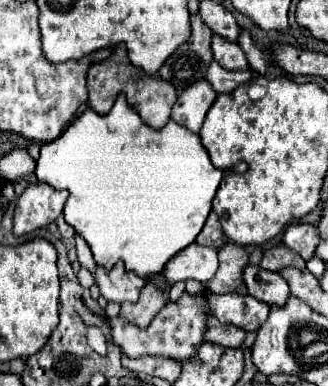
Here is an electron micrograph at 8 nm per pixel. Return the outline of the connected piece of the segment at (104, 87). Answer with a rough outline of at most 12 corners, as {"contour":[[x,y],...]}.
{"contour":[[116,45],[88,71],[88,105],[106,115],[120,93],[144,123],[170,121],[176,89]]}

